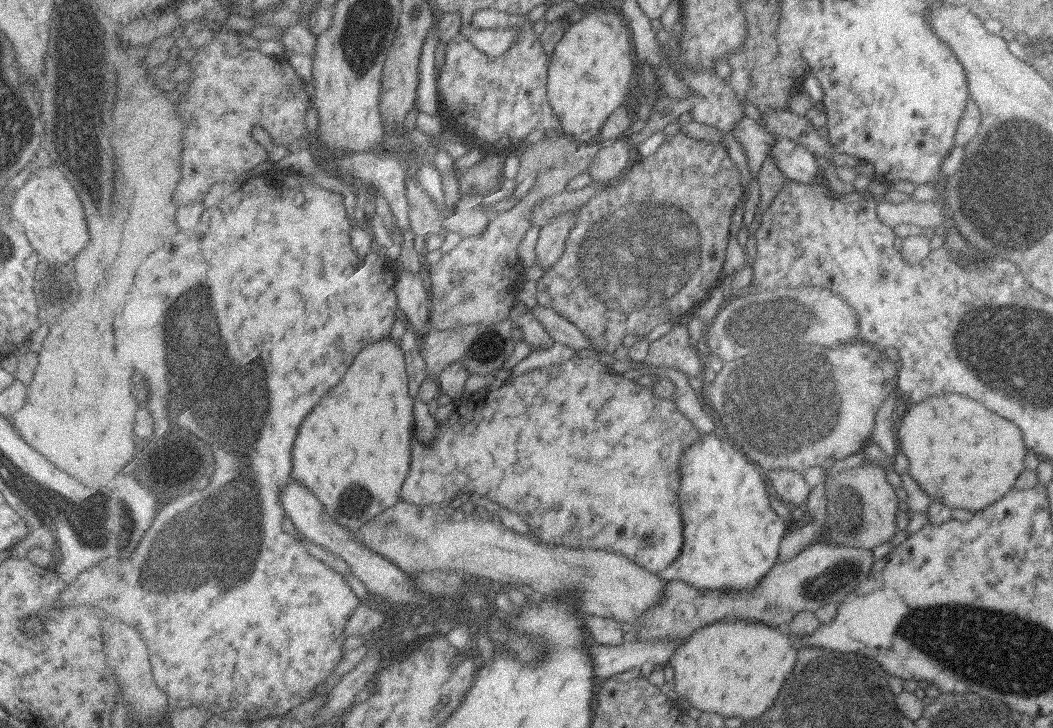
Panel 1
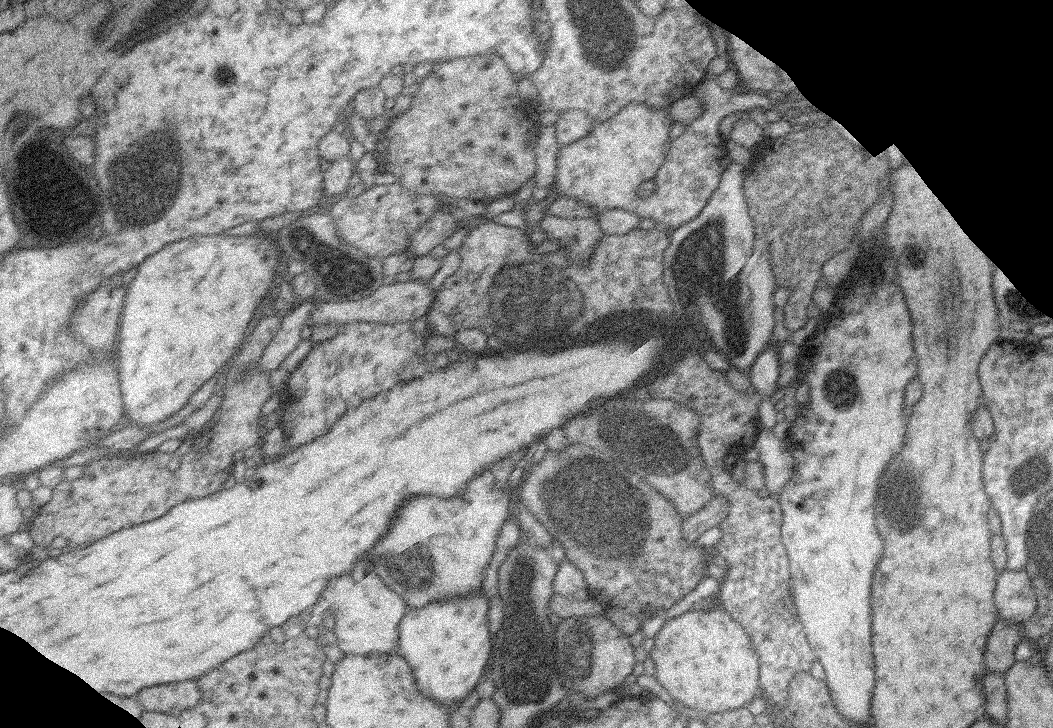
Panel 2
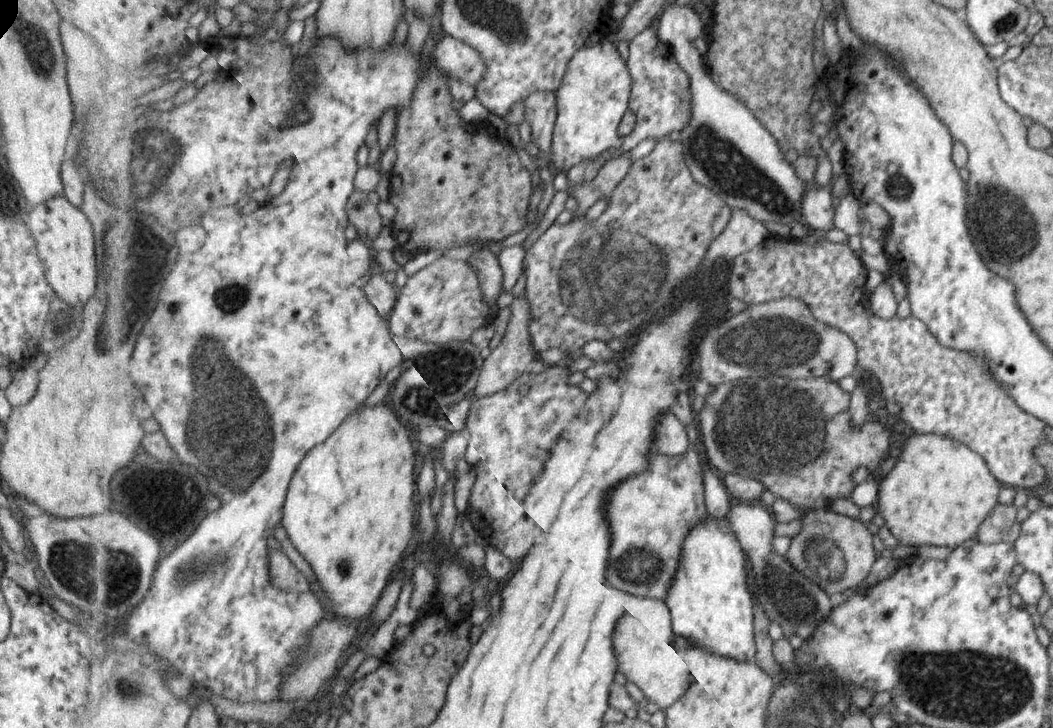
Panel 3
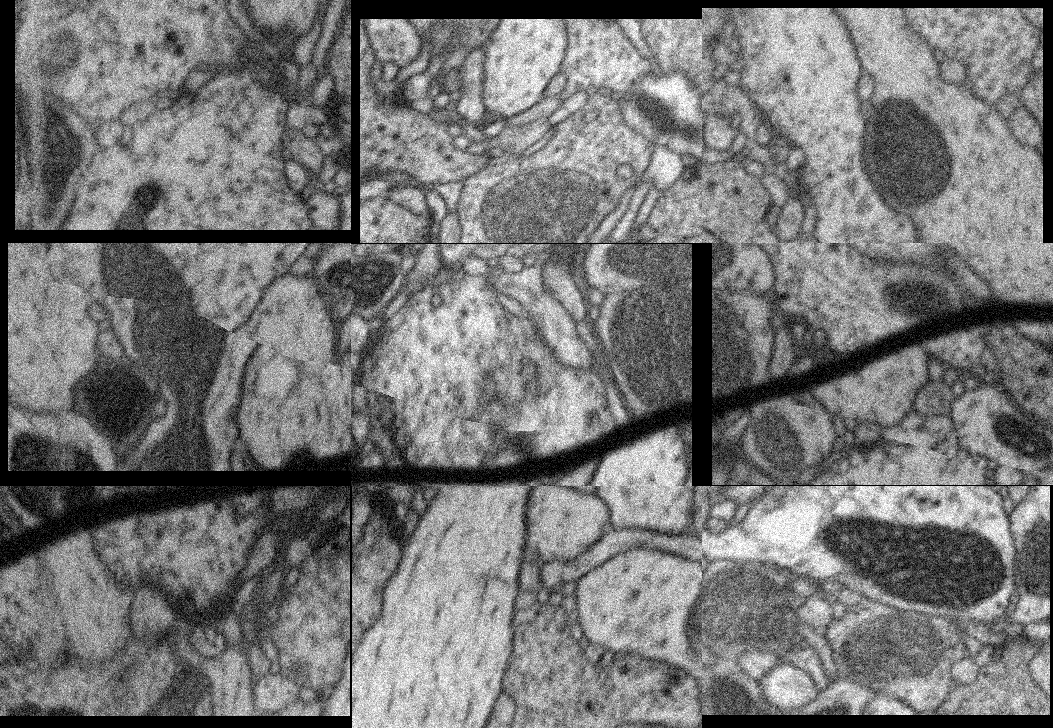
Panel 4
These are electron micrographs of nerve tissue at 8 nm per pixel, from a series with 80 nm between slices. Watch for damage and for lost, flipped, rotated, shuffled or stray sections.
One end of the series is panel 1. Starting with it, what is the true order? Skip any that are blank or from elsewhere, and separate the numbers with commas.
1, 4, 3, 2

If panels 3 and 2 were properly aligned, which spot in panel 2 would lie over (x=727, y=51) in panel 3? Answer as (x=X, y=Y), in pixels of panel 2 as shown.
(x=765, y=186)

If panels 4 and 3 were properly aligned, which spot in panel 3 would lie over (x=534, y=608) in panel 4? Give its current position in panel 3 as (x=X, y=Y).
(x=617, y=724)

